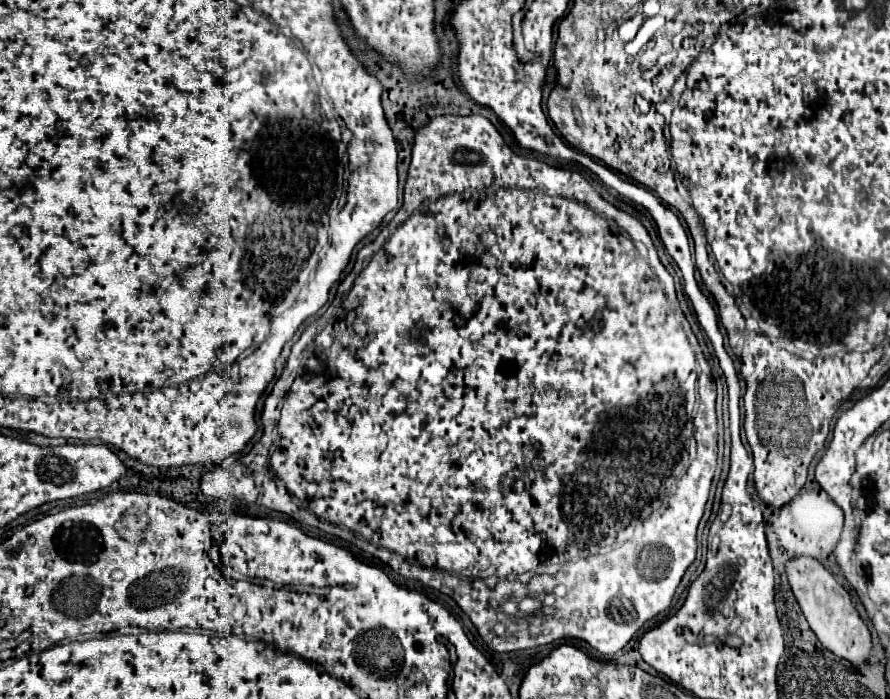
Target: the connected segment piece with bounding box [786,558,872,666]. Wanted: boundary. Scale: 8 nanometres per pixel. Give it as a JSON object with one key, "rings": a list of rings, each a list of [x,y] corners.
{"rings":[[[790,558],[786,562],[786,574],[788,574],[790,588],[796,596],[796,602],[802,608],[818,640],[836,656],[846,658],[848,662],[860,666],[870,652],[872,638],[868,626],[860,620],[850,600],[850,594],[836,582],[836,578],[816,558]]]}

